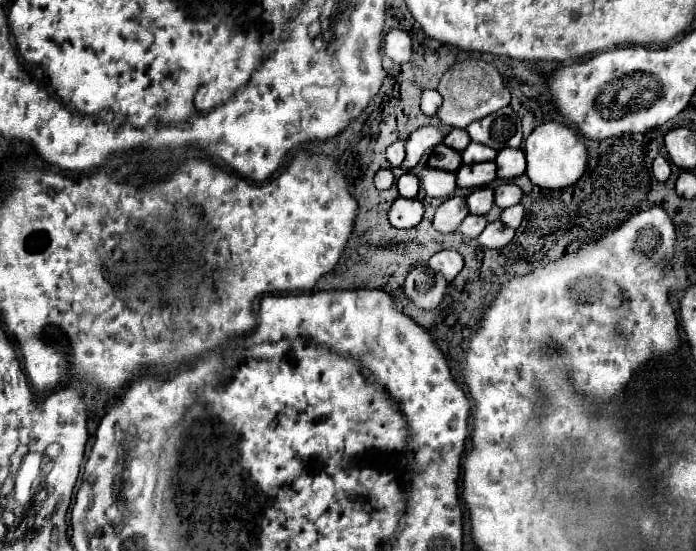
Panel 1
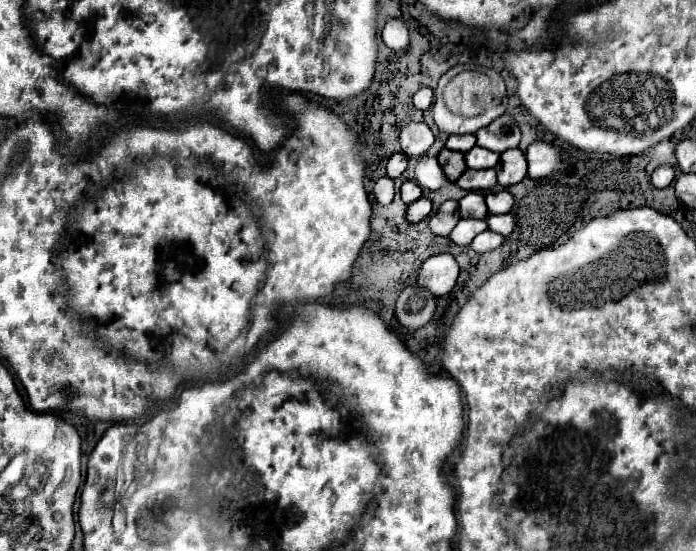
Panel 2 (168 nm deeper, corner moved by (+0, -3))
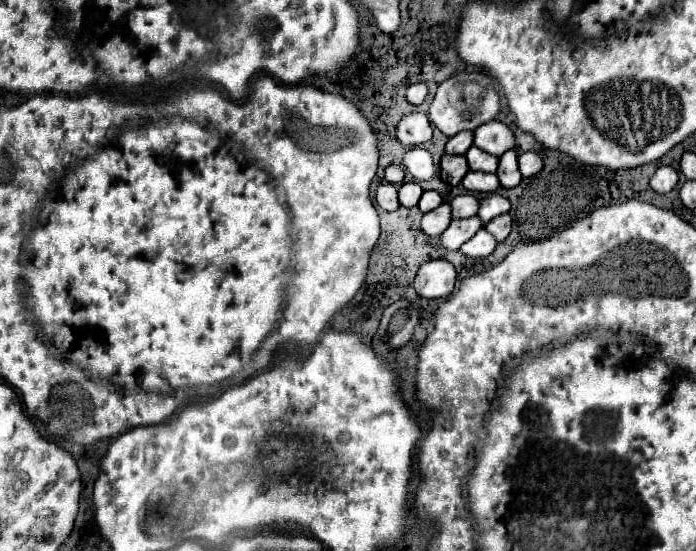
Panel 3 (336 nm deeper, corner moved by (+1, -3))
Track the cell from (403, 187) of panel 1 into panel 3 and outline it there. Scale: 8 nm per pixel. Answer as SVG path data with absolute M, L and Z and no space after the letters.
M417 182L401 184L401 188L399 188L399 202L405 208L413 208L413 206L417 206L421 194L423 194L423 190L421 190L421 186Z

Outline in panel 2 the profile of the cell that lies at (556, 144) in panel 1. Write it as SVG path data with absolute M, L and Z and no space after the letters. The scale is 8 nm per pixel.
M532 142L526 150L526 160L528 160L528 176L532 180L540 180L540 178L548 178L556 172L562 172L564 168L568 168L566 160L562 158L562 152L548 144L548 142Z

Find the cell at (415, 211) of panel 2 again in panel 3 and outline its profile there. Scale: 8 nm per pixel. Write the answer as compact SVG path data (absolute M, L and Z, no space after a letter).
M427 190L427 192L423 192L423 196L421 196L421 200L419 200L419 208L421 208L421 212L431 212L431 210L435 210L437 206L441 206L445 200L443 200L443 196L439 194L439 192L435 192L435 190Z

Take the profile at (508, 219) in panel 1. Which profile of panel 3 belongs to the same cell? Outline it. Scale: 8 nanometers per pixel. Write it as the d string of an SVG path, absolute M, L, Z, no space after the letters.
M501 214L501 216L493 218L493 220L485 226L485 230L487 230L489 234L493 234L497 242L503 242L503 240L509 236L509 232L511 232L511 216L509 216L509 214Z

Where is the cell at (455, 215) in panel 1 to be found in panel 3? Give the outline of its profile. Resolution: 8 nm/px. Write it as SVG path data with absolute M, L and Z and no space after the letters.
M443 202L439 208L431 210L429 214L423 214L421 230L427 236L441 236L449 224L451 224L451 208L447 202Z

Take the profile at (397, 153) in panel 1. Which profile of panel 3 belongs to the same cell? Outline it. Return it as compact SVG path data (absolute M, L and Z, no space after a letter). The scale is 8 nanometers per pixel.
M391 164L385 170L385 182L389 182L389 184L401 184L403 176L405 176L405 172L403 172L403 168L399 164Z

